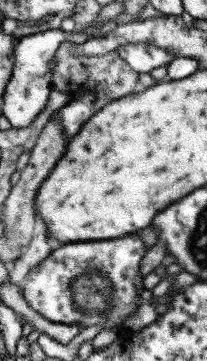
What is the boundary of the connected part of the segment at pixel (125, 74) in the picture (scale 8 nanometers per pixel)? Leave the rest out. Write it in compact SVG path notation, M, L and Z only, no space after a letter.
M64 42L56 52L57 66L54 70L54 89L69 96L69 102L81 98L87 92L97 94L97 104L119 100L135 93L135 86L139 82L139 72L117 52L113 50L103 56L85 56L74 54L74 48L68 42Z

